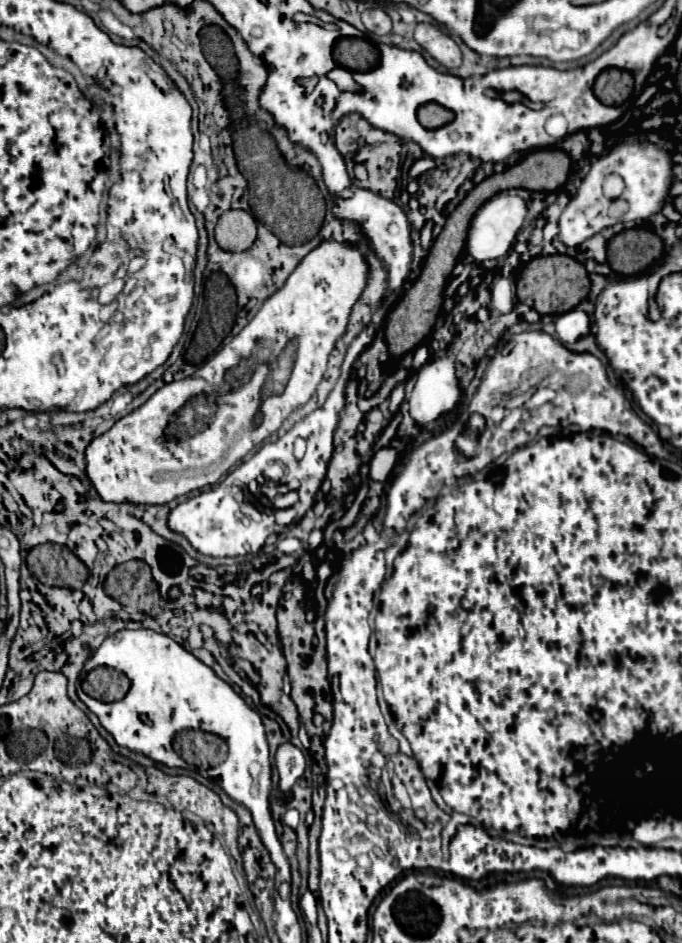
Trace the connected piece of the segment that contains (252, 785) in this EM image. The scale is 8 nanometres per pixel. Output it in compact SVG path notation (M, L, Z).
M149 628L119 630L105 638L105 642L89 656L87 662L121 670L131 680L131 688L125 698L111 704L91 700L87 698L87 694L77 692L81 702L85 702L85 706L99 718L101 726L115 738L119 746L145 754L147 758L169 768L187 768L187 762L171 746L173 732L185 728L201 728L221 736L227 742L227 758L223 760L223 764L209 768L207 774L209 778L219 780L219 786L235 802L243 804L251 812L259 838L269 850L271 862L277 866L275 886L291 884L289 862L275 834L269 810L269 794L273 789L272 766L259 712L247 706L245 700L209 666L205 666L201 660L197 660L191 652L187 652L181 644L177 644L163 632L155 632Z

